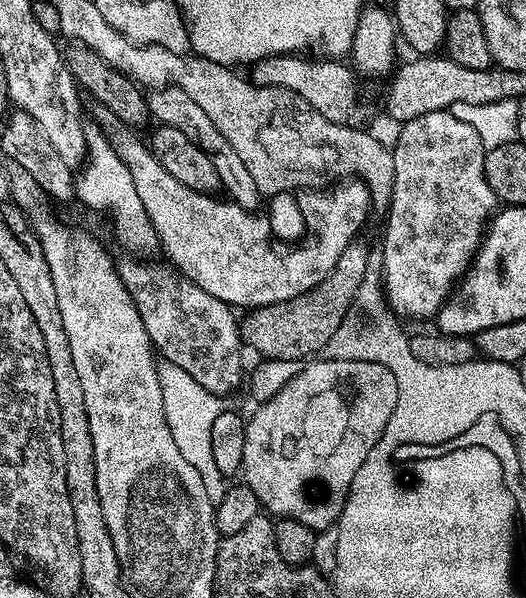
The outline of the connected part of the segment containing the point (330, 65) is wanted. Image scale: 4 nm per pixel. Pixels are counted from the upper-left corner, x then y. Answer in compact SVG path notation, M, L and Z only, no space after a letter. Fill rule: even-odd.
M308 55L264 57L251 66L250 80L253 85L286 87L286 91L302 95L302 99L306 99L306 103L310 103L310 107L314 107L318 115L326 115L330 123L356 125L360 117L360 85L356 82L358 74L355 68L340 59L311 61L304 56Z

